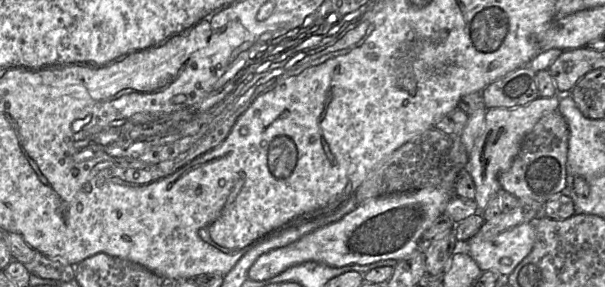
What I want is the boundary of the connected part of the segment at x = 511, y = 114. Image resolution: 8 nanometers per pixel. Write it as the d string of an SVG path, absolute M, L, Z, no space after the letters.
M560 95L551 98L538 97L530 103L515 108L488 109L481 133L476 138L469 153L466 171L470 173L475 184L475 199L481 214L489 200L500 190L499 178L507 171L520 150L525 136L532 131L536 123L546 114L558 109Z

